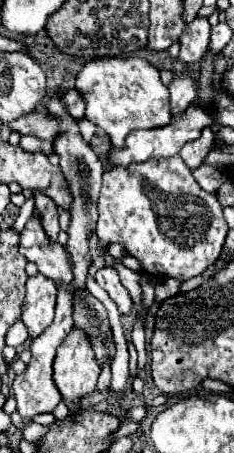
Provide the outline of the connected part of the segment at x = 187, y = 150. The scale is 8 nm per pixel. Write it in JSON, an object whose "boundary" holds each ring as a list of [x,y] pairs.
{"boundary":[[[205,128],[203,134],[201,134],[201,138],[193,140],[193,142],[189,142],[189,144],[185,144],[185,146],[181,148],[179,156],[185,160],[185,164],[187,164],[191,170],[195,170],[195,168],[199,168],[199,166],[203,164],[205,156],[209,154],[209,150],[211,150],[211,146],[213,146],[213,140],[215,140],[213,130],[211,130],[211,128]]]}

